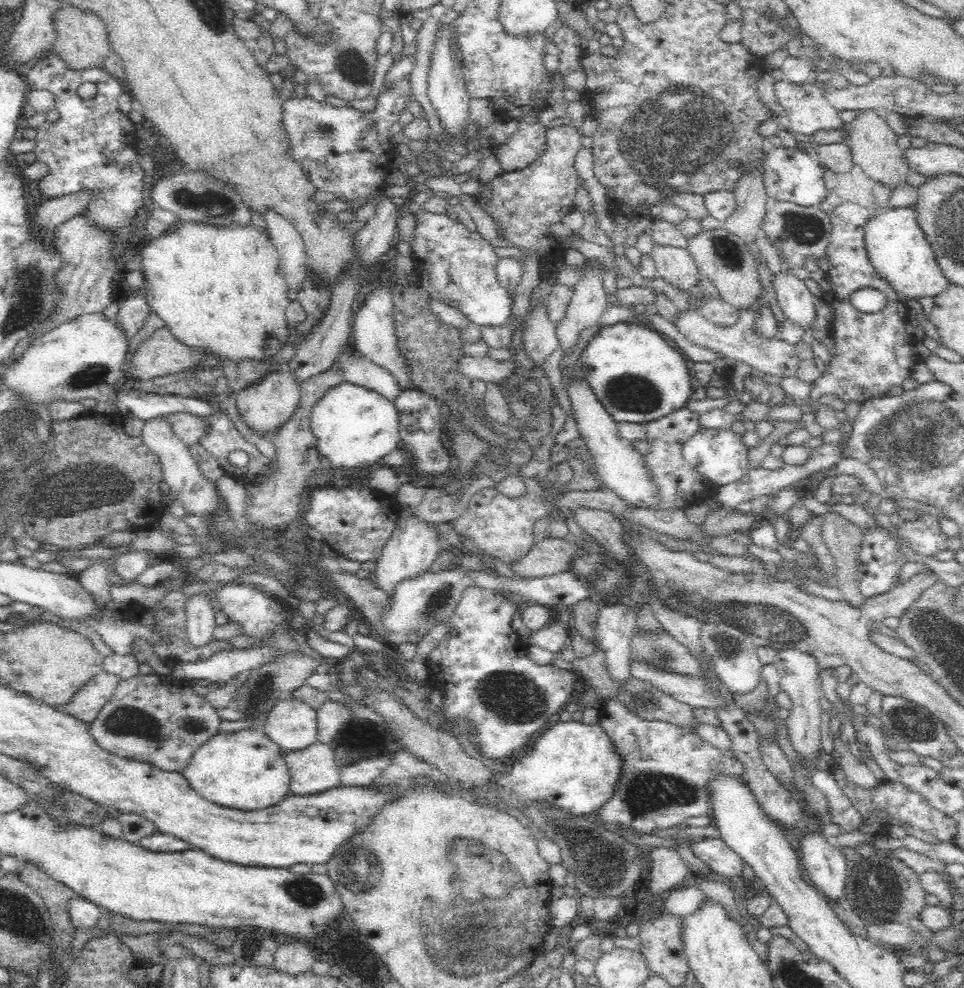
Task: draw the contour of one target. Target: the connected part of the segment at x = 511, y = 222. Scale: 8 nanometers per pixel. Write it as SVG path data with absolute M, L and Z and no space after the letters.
M564 123L555 128L545 129L545 133L547 144L545 153L524 170L501 173L494 177L488 184L491 185L493 190L493 200L489 206L482 205L493 219L498 219L504 225L504 229L508 231L507 241L511 245L520 249L521 252L529 252L529 256L531 250L538 252L543 256L544 263L553 256L558 257L558 255L555 255L557 254L555 243L547 237L546 227L554 223L560 223L567 214L574 210L574 203L581 185L578 173L574 169L574 158L576 158L578 150L583 147L582 132L571 124Z

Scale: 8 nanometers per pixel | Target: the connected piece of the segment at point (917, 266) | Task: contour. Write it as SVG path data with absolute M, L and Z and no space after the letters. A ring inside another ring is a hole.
M888 207L878 212L878 216L865 226L864 245L868 261L876 277L887 283L902 299L919 299L923 296L935 297L948 284L938 267L934 251L918 229L912 208Z

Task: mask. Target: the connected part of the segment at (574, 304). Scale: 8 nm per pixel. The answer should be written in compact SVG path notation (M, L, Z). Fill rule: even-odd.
M584 266L584 268L587 270L587 273L574 287L575 291L569 302L565 319L563 320L563 323L558 324L558 328L556 328L559 345L566 354L577 344L579 340L578 334L583 329L597 325L599 316L608 307L606 295L602 287L602 281L596 277L596 274L592 272L592 269L586 268L586 266Z

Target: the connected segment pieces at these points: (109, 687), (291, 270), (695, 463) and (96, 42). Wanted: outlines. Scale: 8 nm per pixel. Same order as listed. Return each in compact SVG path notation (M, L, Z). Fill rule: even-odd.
M101 670L72 698L70 704L66 705L66 713L86 723L92 724L104 706L110 702L118 684L122 678Z
M274 212L266 214L268 238L277 252L279 270L287 281L291 292L297 292L307 281L307 257L305 256L304 242L300 234Z
M702 427L684 442L681 454L688 466L704 474L704 477L710 481L714 481L718 485L726 485L739 480L748 472L747 449L742 437L732 430L714 430Z
M66 5L55 14L57 35L52 42L52 51L62 59L64 67L74 72L84 72L88 68L103 68L103 62L111 50L108 31L96 15L84 13L71 5Z

